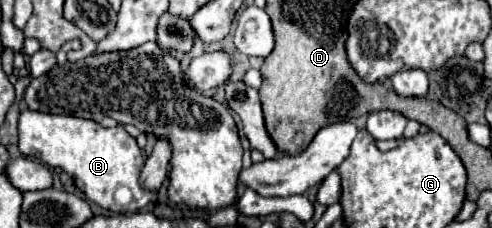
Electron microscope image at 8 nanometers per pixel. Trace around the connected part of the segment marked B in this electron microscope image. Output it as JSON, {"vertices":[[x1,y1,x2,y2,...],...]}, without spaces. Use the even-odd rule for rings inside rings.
{"vertices":[[23,110,19,114,19,150,23,156,41,160,51,168,59,166,61,170,65,170,73,178,75,186,87,196,87,200,111,212,137,212,151,200,157,200,155,192,143,190,137,182,145,158,135,138,129,136,123,126,103,128,99,122,77,116,55,116],[119,186,129,186,129,190,133,192,133,200,127,206,129,210,125,210,123,206,117,208,113,200,113,194]]}

